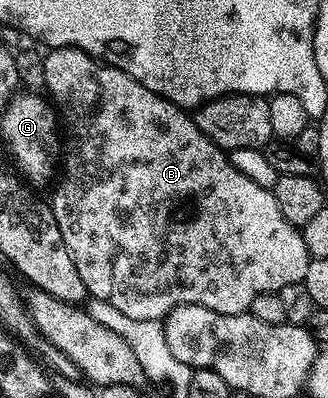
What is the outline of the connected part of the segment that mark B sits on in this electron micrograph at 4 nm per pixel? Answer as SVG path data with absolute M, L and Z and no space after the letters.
M61 47L60 49L51 49L48 57L43 61L43 85L46 96L49 98L58 120L61 122L61 133L67 138L63 141L63 161L61 157L61 169L63 165L63 174L54 182L55 190L49 196L49 204L53 215L57 219L57 227L61 227L61 239L65 239L65 247L69 247L69 259L73 259L73 267L77 267L77 275L81 275L81 283L85 283L88 294L96 301L104 301L113 307L117 307L117 311L121 311L124 315L129 315L129 319L145 319L146 321L163 321L177 307L182 305L200 305L201 307L209 307L209 311L217 311L221 315L237 315L238 313L246 313L250 310L253 299L259 295L266 293L278 294L281 287L289 287L289 283L303 283L305 279L305 271L309 271L309 263L311 256L305 247L305 239L302 232L293 224L289 223L289 219L285 219L285 215L281 215L281 207L277 207L277 199L274 192L265 187L257 187L257 183L253 183L253 179L245 179L245 175L241 175L241 171L237 171L237 167L233 167L230 156L218 145L214 145L205 136L199 128L195 126L195 118L186 109L179 108L172 101L166 101L161 95L157 95L153 91L149 91L149 87L145 87L137 79L130 77L125 71L121 71L112 65L104 65L98 57L91 57L85 51L74 49L73 47Z

